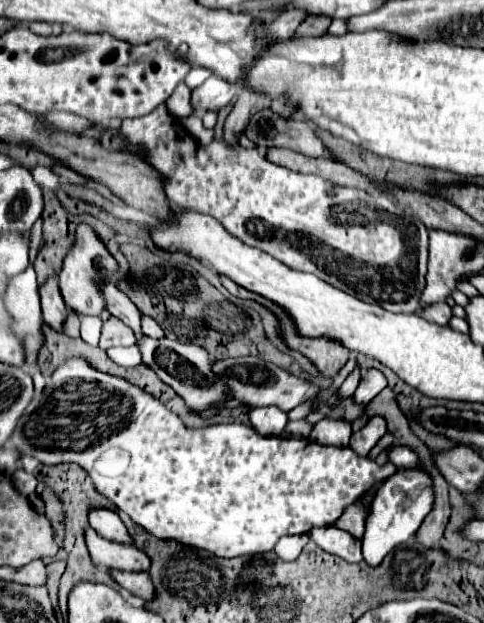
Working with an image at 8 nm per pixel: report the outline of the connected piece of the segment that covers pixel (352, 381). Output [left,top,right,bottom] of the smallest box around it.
[339,366,361,399]

